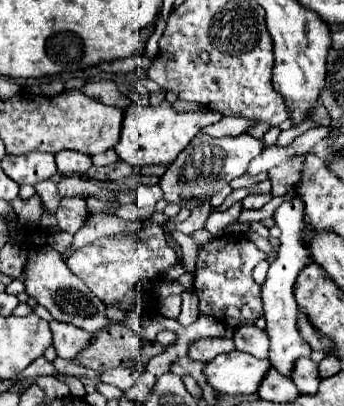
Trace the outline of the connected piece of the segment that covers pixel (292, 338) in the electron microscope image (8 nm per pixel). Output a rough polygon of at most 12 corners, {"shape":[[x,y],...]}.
{"shape":[[299,197],[275,213],[281,247],[263,285],[273,367],[309,357],[293,287],[309,261]]}

